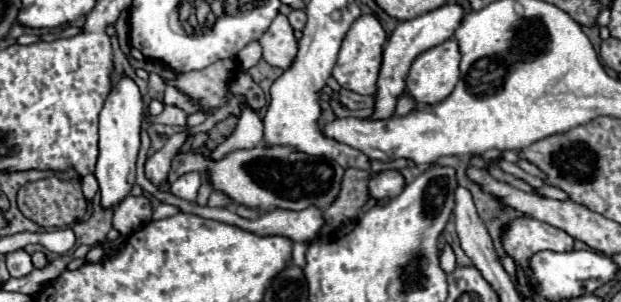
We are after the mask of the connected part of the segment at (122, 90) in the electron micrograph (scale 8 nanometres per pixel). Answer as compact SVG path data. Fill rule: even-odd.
M123 77L115 89L109 93L105 107L99 115L99 159L95 177L99 181L101 193L101 207L111 209L119 205L129 193L135 183L135 161L139 153L139 133L143 121L143 99L133 79Z

